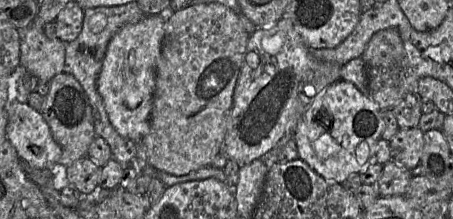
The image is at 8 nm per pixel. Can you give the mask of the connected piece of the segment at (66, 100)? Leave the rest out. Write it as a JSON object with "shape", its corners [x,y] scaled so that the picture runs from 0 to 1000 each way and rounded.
{"shape":[[[139,324],[113,361],[108,420],[97,443],[97,470],[88,507],[110,580],[119,639],[128,653],[137,685],[137,708],[126,763],[126,785],[132,785],[135,808],[139,767],[146,767],[163,735],[192,712],[196,667],[210,621],[214,621],[208,589],[203,489],[177,374],[159,338]]]}

